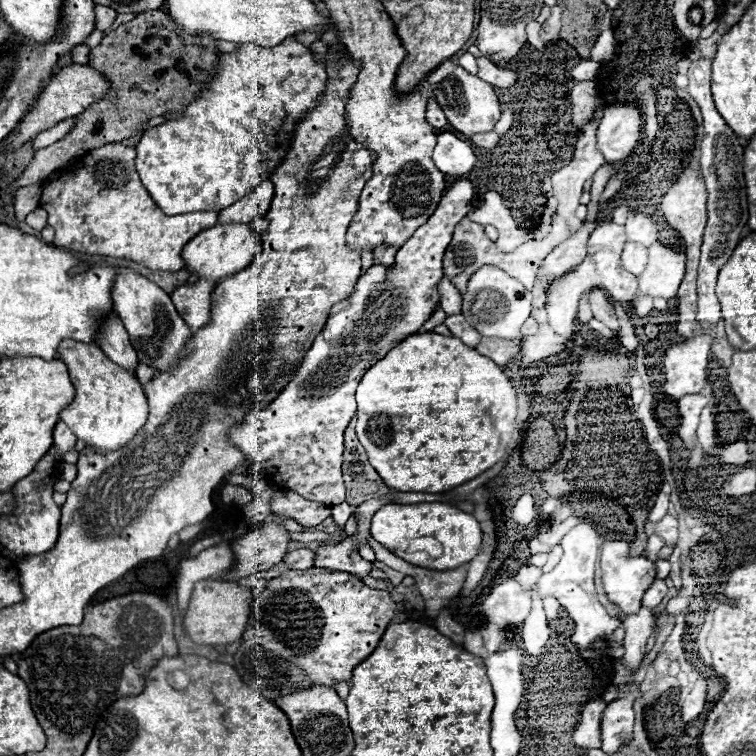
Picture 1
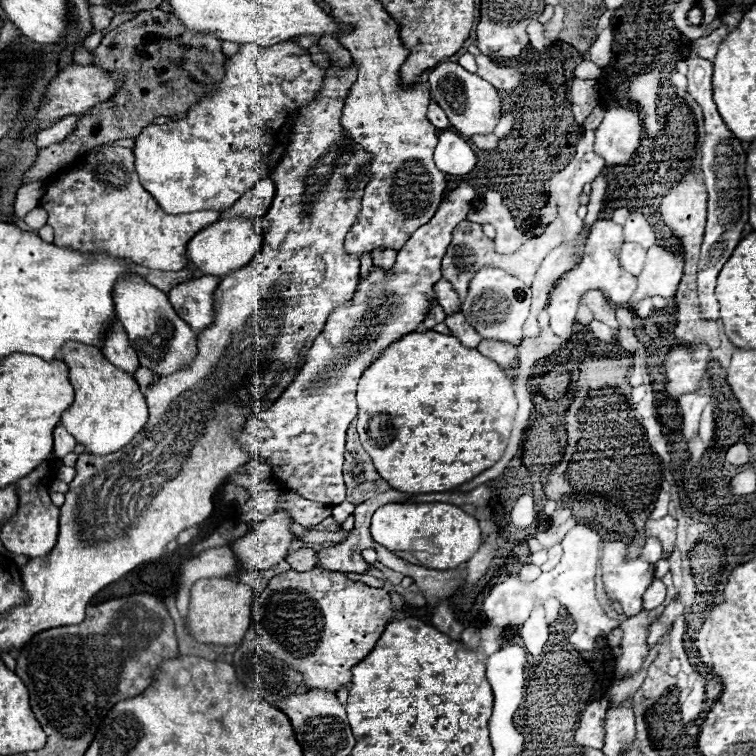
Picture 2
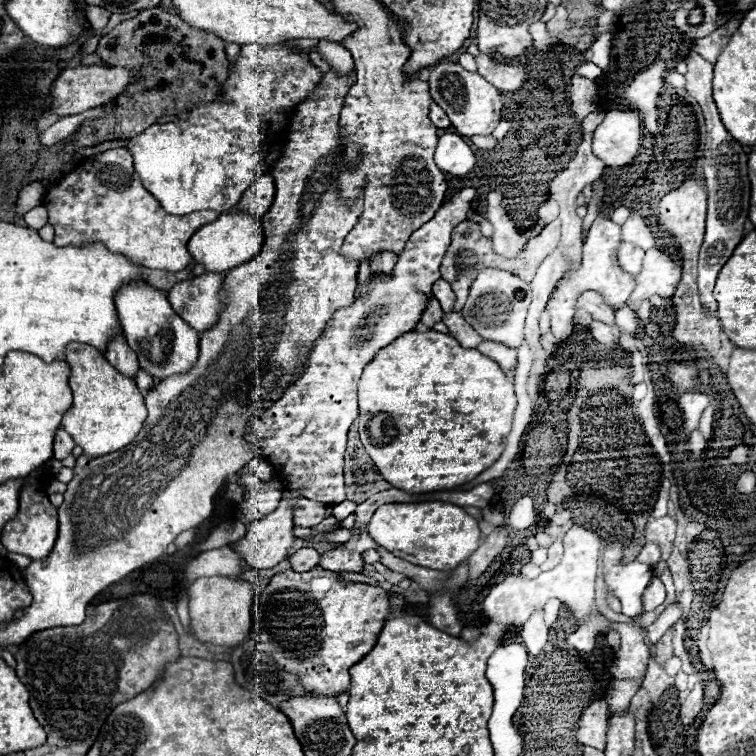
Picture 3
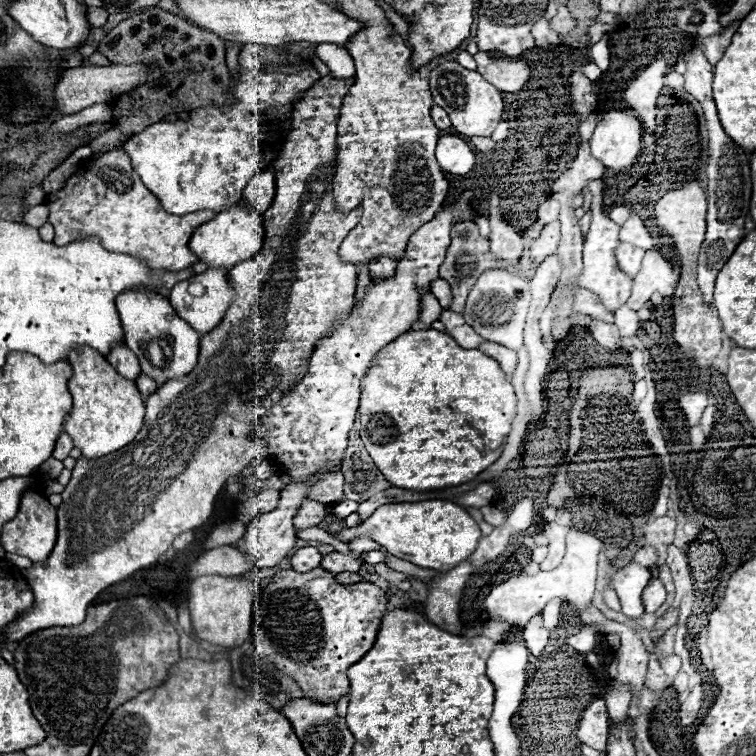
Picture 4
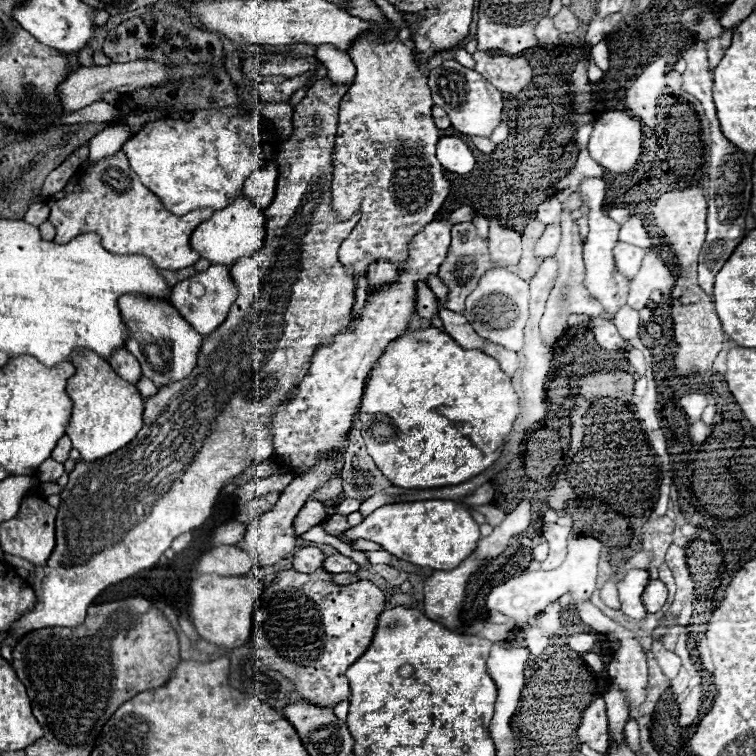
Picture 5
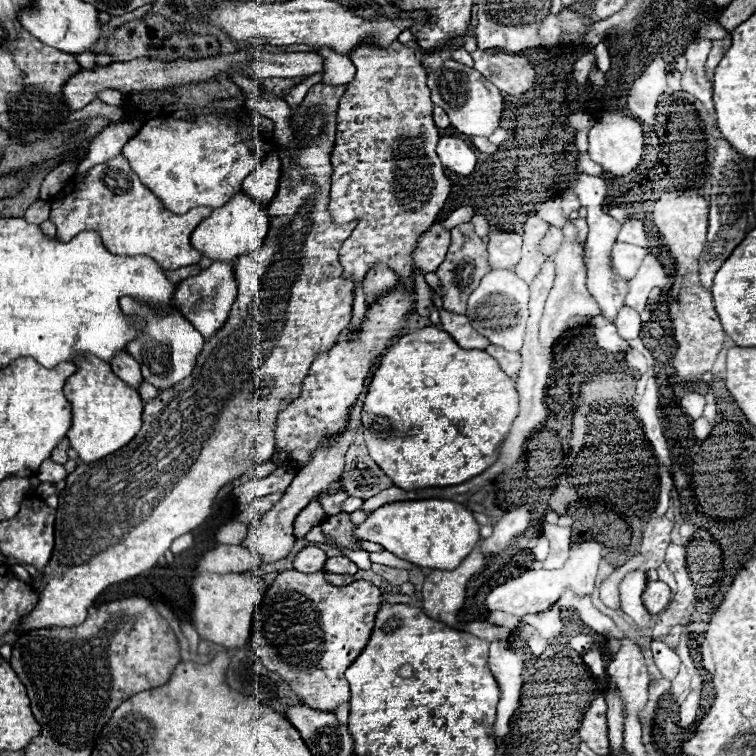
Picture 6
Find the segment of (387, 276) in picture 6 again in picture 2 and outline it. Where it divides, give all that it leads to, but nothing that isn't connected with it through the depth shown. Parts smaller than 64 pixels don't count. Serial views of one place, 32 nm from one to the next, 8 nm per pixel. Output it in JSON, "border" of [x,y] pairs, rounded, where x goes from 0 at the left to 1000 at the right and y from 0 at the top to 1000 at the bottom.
{"border":[[[495,331],[492,344],[495,344],[495,352],[503,352],[503,354],[513,357],[524,347],[524,331]]]}

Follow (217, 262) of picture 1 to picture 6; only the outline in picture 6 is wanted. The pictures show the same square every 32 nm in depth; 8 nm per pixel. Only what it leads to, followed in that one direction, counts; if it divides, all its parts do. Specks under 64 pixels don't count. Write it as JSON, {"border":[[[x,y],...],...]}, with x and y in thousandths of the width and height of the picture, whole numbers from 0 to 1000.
{"border":[[[317,254],[299,272],[280,278],[280,283],[270,288],[265,299],[254,307],[251,320],[267,339],[275,339],[278,344],[307,347],[310,341],[328,336],[331,331],[339,331],[349,320],[354,310],[354,294],[354,275],[344,272],[328,257]]]}

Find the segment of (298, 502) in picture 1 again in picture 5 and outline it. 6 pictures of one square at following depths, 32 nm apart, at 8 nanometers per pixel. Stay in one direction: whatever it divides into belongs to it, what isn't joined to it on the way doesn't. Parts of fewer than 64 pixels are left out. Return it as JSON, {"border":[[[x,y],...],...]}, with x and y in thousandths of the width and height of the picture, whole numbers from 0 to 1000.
{"border":[[[421,661],[405,664],[405,669],[399,669],[399,675],[389,685],[389,701],[392,701],[392,706],[399,706],[407,698],[421,696],[431,685],[431,680],[434,677],[431,677],[431,672],[429,672],[426,664],[421,664]]]}

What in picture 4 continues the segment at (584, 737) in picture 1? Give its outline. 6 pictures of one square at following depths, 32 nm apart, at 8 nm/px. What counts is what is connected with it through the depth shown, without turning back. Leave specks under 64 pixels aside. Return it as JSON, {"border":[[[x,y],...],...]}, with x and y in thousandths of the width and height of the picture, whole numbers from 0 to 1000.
{"border":[[[788,923],[786,929],[780,929],[772,942],[770,950],[765,955],[765,966],[762,966],[762,976],[767,979],[767,984],[778,984],[794,995],[802,992],[802,979],[804,979],[804,939],[798,923]]]}

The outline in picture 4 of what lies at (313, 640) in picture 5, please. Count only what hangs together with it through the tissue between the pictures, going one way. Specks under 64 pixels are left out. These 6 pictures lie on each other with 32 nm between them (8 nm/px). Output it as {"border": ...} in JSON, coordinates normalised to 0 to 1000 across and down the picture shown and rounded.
{"border":[[[415,751],[413,757],[368,757],[354,778],[347,780],[339,791],[333,820],[333,849],[339,865],[349,868],[354,876],[362,876],[368,886],[386,894],[402,913],[405,923],[444,929],[450,921],[460,918],[463,899],[458,894],[458,886],[492,857],[505,815],[511,812],[511,796],[511,783],[497,772],[450,772],[444,770],[444,759],[429,751]]]}

